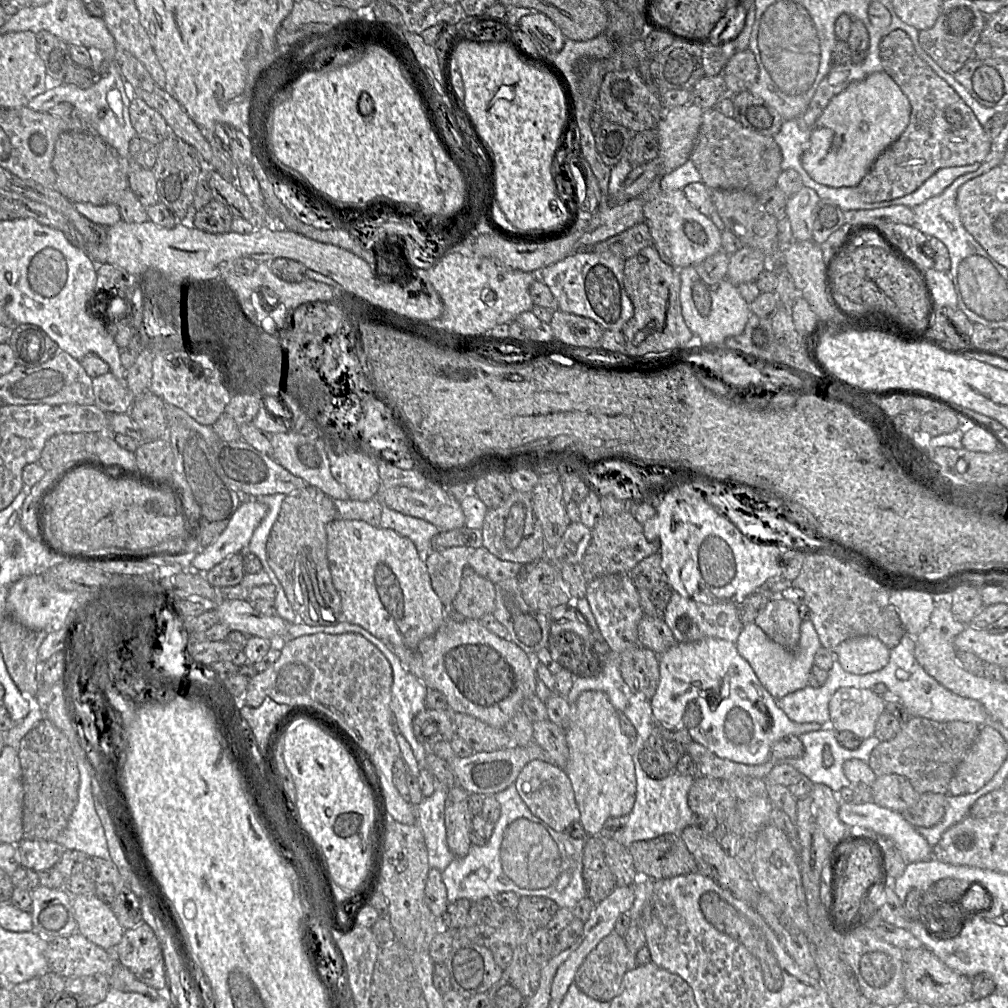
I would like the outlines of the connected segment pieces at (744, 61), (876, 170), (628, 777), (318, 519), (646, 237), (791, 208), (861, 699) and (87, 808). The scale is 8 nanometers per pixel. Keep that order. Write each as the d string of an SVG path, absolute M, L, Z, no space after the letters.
M748 48L735 53L726 62L721 75L725 81L726 94L734 96L749 89L757 81L759 68L754 54Z
M897 29L882 36L879 54L883 72L896 82L908 98L911 114L909 124L903 133L877 157L857 185L861 199L868 203L894 200L914 192L939 169L982 163L991 151L992 140L985 133L983 125L980 124L971 108L956 91L918 57L907 34Z
M599 690L582 692L573 705L572 721L566 730L569 759L564 768L575 794L580 811L580 822L587 836L598 836L604 823L610 818L626 818L632 811L637 791L635 766L630 753L631 738L622 730L618 711L608 695Z
M308 485L286 495L267 541L267 561L280 581L298 620L310 625L335 625L342 618L341 598L333 585L327 560L326 525L337 519L333 499L320 489Z
M642 222L618 235L595 244L588 250L596 253L611 252L627 260L648 246L653 246L653 239L647 224Z
M802 187L792 196L787 197L785 214L788 217L793 239L811 241L813 232L813 209L820 200L811 188Z
M839 688L829 701L829 726L867 739L874 735L876 721L884 711L886 702L871 689Z
M88 763L82 766L79 777L78 802L69 819L67 827L56 842L65 849L77 850L88 857L111 860L107 840L101 821L96 813L91 779L95 775Z

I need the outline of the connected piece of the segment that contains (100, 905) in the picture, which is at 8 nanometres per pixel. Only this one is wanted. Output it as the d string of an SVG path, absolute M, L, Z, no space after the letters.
M96 895L73 896L72 907L77 932L106 951L113 951L125 931L113 911Z

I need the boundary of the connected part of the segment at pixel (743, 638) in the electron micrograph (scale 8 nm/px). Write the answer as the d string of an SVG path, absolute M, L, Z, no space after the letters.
M811 620L802 621L800 640L792 651L772 641L755 623L744 625L736 642L740 655L750 664L761 684L776 700L809 685L809 673L815 664L814 656L821 646Z

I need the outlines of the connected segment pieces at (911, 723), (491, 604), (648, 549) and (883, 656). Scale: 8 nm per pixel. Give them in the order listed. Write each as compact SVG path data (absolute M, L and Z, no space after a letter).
M911 717L891 740L880 742L871 752L868 764L875 775L898 774L909 780L920 795L947 795L949 783L963 757L980 733L981 726L973 722L937 722L924 717Z
M464 567L460 589L450 608L459 616L458 618L479 620L486 614L492 614L495 608L495 584L479 575L472 567Z
M622 512L604 516L591 529L592 538L581 561L587 581L606 574L629 573L641 560L660 551L660 540L648 541L643 533L643 525L632 512Z
M856 636L836 648L835 658L847 672L864 675L876 672L889 662L890 649L873 636Z

